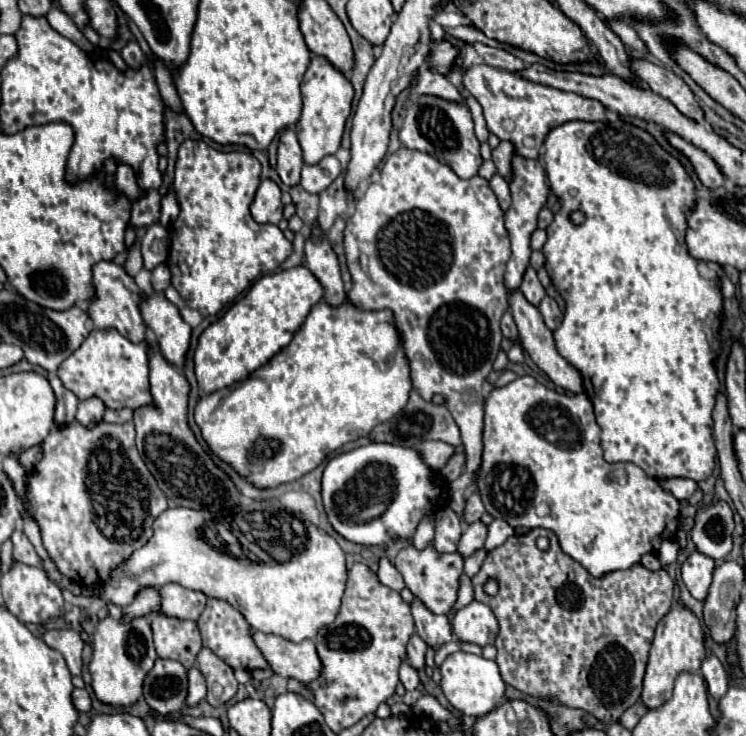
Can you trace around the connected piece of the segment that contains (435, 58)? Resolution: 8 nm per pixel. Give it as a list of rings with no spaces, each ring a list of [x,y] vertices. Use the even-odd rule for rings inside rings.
[[[433,42],[433,44],[431,44],[429,62],[431,62],[431,66],[433,66],[439,74],[443,74],[443,76],[449,74],[449,70],[453,68],[455,56],[457,56],[457,48],[451,46],[449,42]]]

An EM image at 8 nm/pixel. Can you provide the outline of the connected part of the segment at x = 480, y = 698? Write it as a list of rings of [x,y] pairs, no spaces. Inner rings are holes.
[[[455,652],[445,658],[441,664],[441,690],[447,696],[449,704],[465,714],[465,716],[483,716],[495,710],[495,706],[501,706],[505,700],[505,682],[499,674],[497,662],[487,660],[483,656],[467,654],[467,652]]]

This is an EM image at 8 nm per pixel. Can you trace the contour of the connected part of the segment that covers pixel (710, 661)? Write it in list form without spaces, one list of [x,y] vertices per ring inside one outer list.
[[[711,654],[711,656],[707,656],[707,658],[703,660],[703,664],[701,664],[701,674],[703,674],[703,678],[705,678],[707,686],[709,686],[709,694],[713,696],[715,702],[719,702],[719,698],[723,698],[723,694],[725,694],[727,688],[729,688],[725,666],[721,664],[721,660],[719,660],[715,654]]]

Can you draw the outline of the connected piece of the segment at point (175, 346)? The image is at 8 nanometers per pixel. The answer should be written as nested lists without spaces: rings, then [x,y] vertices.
[[[151,294],[141,302],[141,312],[147,326],[155,332],[159,350],[167,362],[177,368],[185,366],[185,356],[191,346],[191,326],[181,318],[179,310],[163,296]]]

